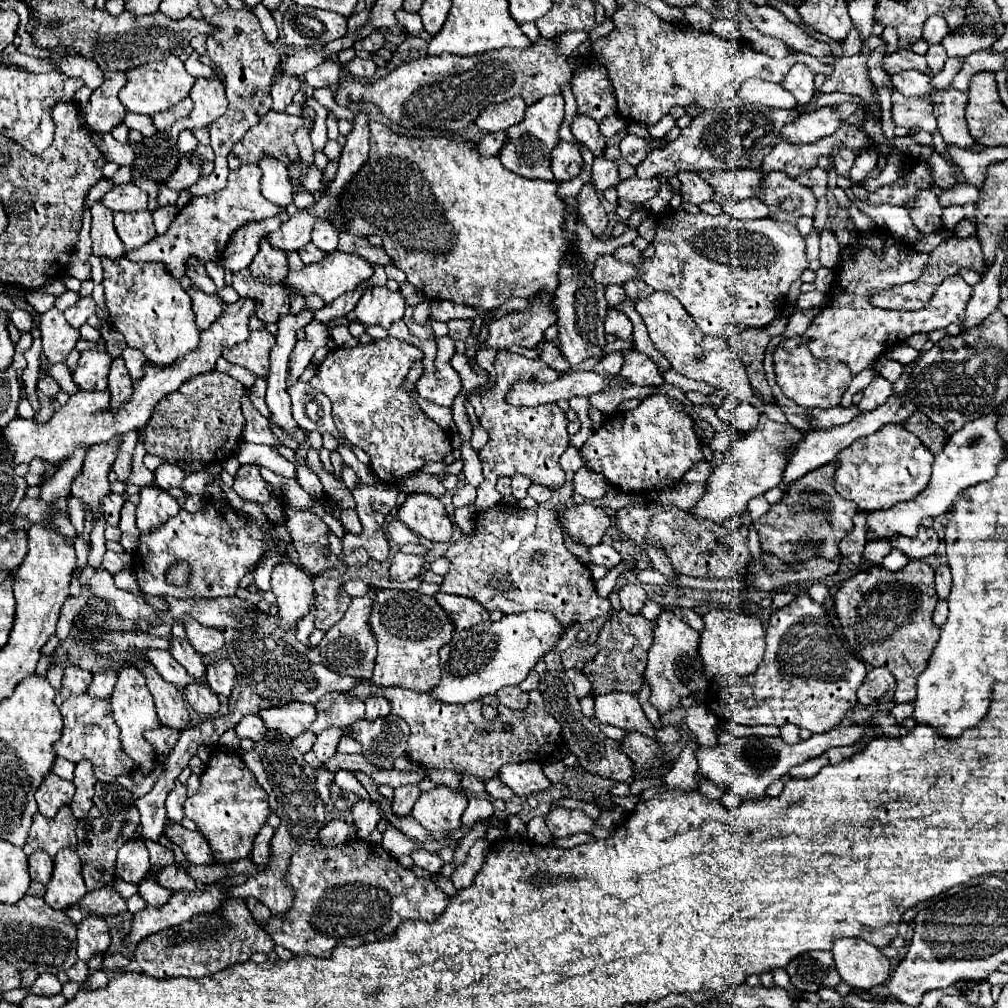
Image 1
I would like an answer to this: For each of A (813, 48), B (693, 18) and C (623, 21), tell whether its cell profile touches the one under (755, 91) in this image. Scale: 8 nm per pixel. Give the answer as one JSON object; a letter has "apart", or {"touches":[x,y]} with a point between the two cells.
{"A":"apart","B":"apart","C":{"touches":[758,78]}}

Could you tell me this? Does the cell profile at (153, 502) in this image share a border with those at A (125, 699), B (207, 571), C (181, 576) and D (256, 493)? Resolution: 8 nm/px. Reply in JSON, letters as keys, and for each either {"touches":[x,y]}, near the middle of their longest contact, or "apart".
{"A":"apart","B":{"touches":[164,523]},"C":"apart","D":"apart"}

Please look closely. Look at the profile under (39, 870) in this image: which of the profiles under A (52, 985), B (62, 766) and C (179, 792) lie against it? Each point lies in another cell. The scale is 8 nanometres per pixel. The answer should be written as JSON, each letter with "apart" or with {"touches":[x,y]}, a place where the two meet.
{"A":"apart","B":"apart","C":"apart"}

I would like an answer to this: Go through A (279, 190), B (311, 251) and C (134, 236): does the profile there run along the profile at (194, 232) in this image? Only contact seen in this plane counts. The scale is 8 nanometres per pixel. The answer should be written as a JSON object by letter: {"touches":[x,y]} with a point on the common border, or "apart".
{"A":{"touches":[262,193]},"B":"apart","C":{"touches":[142,245]}}

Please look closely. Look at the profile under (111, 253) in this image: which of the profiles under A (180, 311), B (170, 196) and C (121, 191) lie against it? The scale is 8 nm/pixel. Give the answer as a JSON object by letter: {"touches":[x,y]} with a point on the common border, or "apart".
{"A":{"touches":[112,260]},"B":"apart","C":{"touches":[106,207]}}

